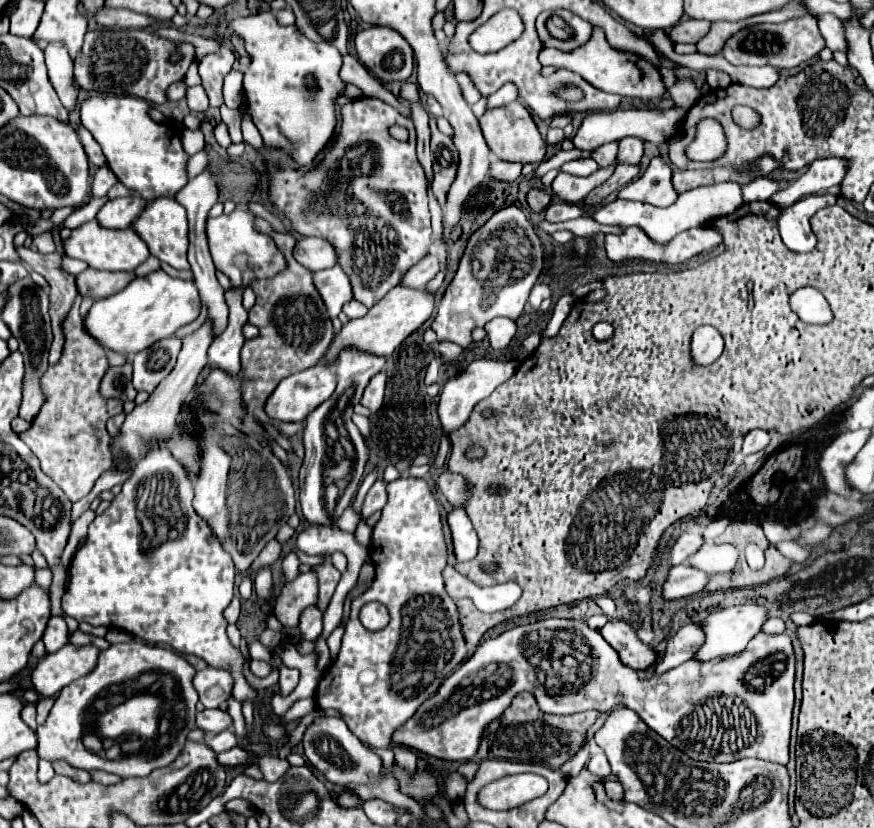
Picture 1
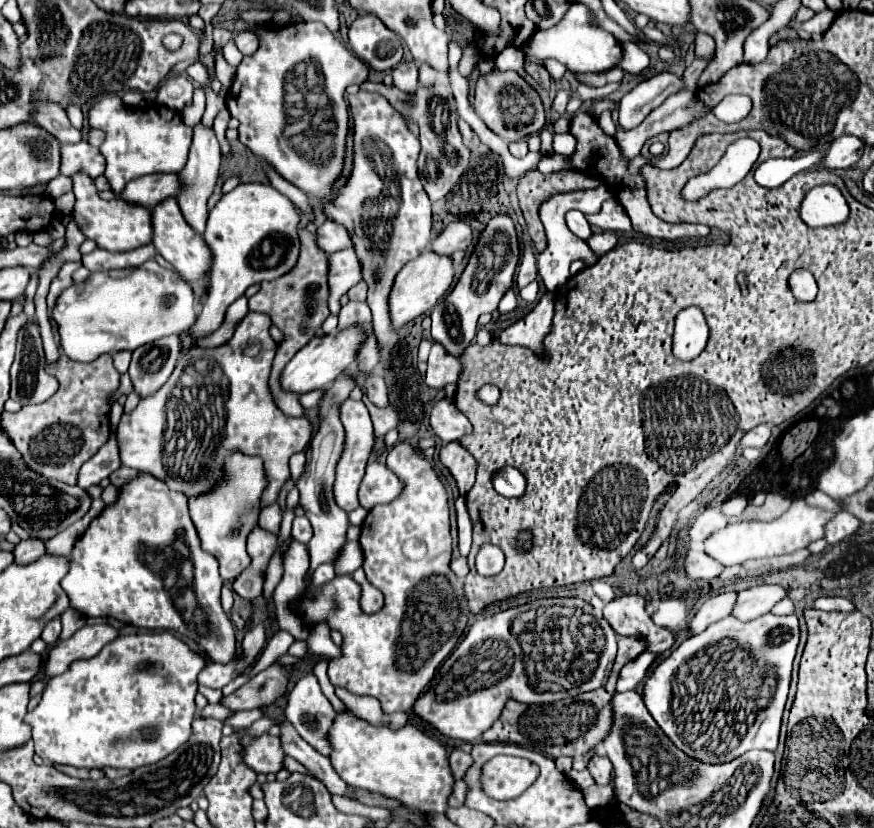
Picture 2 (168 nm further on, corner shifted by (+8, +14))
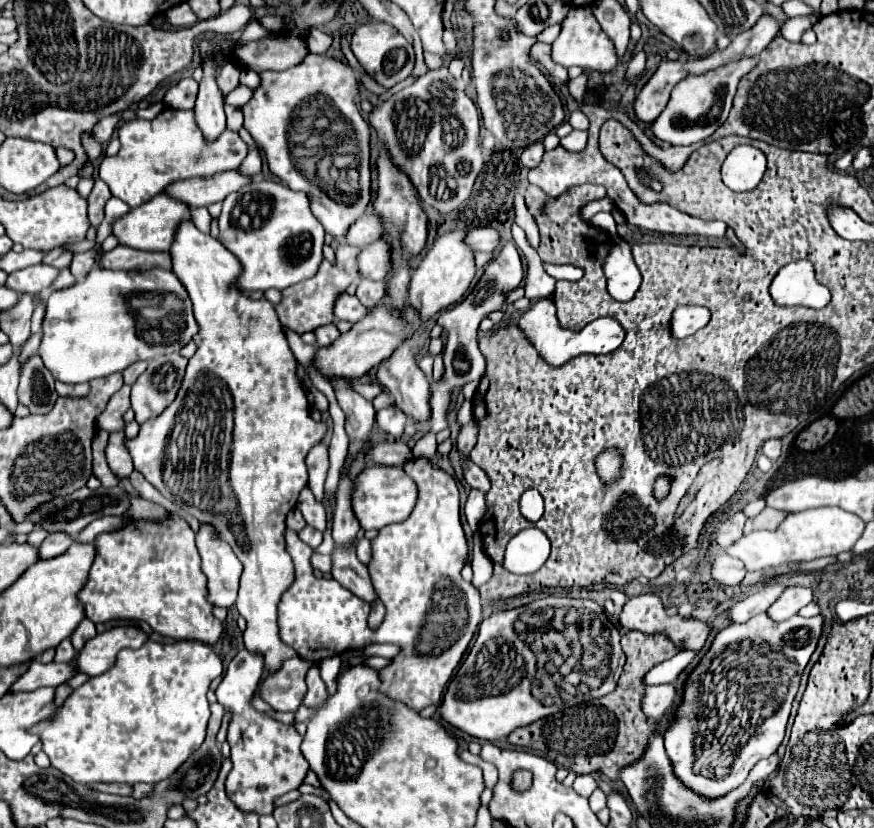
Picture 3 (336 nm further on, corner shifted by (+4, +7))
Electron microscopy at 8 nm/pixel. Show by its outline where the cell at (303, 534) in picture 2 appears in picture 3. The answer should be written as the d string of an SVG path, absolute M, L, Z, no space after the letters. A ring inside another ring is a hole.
M305 525L301 531L299 531L299 539L303 541L303 543L307 543L309 547L317 547L317 529L315 527L311 527L311 525Z

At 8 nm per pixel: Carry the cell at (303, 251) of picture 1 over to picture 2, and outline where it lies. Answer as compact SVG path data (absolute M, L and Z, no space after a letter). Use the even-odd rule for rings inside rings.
M331 220L323 222L317 228L315 236L317 236L317 246L323 252L327 252L327 254L333 254L337 250L343 250L343 248L349 248L351 246L351 240L347 236L347 230L343 230L343 226L339 226L339 224L331 222Z

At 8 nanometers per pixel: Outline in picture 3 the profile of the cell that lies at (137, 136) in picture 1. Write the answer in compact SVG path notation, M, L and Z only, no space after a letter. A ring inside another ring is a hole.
M165 107L151 121L133 119L121 123L119 139L121 151L115 157L103 157L99 177L109 185L113 197L119 197L131 207L151 201L175 181L237 169L249 151L239 133L231 129L225 129L219 139L207 141L195 123L193 109L183 111L173 107Z

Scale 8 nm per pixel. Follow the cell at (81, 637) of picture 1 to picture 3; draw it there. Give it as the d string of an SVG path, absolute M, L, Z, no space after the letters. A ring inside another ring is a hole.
M83 619L83 621L79 623L79 627L75 629L75 633L71 635L71 643L73 643L75 651L81 651L83 645L85 645L93 635L97 635L95 623L93 623L91 619Z

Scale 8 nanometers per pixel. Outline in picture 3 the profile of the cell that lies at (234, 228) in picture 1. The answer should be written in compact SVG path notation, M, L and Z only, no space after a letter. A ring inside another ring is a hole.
M257 179L247 189L239 189L231 193L223 201L223 211L219 217L219 241L241 261L243 273L237 279L237 287L243 291L267 291L271 287L285 289L299 281L313 277L323 261L323 241L325 231L323 225L315 219L311 211L309 197L301 191L287 189L287 185L267 179Z

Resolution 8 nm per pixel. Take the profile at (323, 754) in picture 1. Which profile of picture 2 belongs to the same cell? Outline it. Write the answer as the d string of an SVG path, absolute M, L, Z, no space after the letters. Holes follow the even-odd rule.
M315 674L303 676L289 692L285 716L295 726L299 736L319 754L331 756L333 746L329 742L329 730L335 722L335 710L321 692Z

